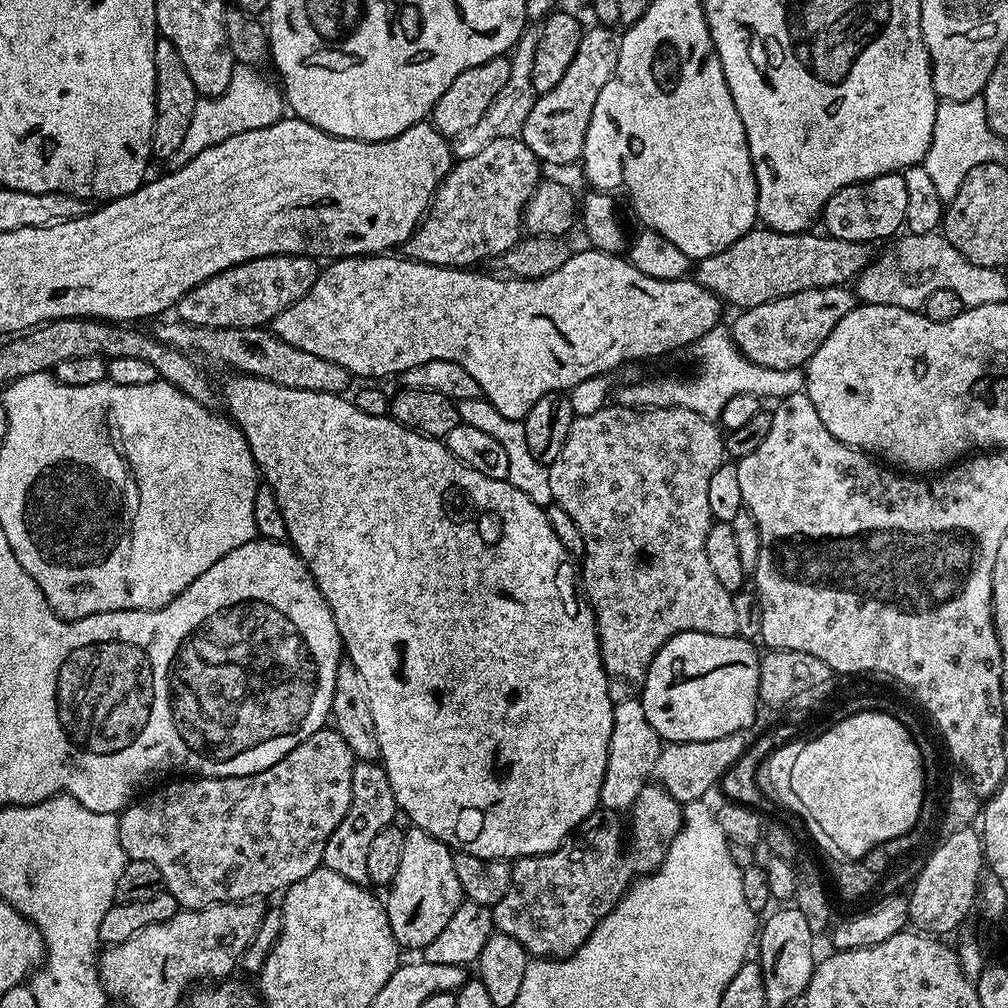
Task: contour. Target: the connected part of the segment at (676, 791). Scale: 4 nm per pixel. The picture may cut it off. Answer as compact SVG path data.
M743 735L714 738L706 742L686 742L685 744L665 743L658 754L658 762L654 766L652 776L655 783L666 789L682 806L705 799L708 791L719 785L721 778L740 762L746 751L746 740Z

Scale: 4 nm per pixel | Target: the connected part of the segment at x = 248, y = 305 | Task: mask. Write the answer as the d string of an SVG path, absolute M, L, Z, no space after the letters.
M263 256L257 260L247 260L245 264L238 264L234 268L228 268L224 272L220 272L217 276L207 277L198 287L189 290L174 306L175 315L183 320L185 324L192 324L196 328L207 328L209 330L214 328L259 328L261 326L271 325L273 318L275 318L278 313L289 308L294 302L301 300L301 298L314 286L314 282L318 275L318 267L316 268L316 264L317 261L311 256Z

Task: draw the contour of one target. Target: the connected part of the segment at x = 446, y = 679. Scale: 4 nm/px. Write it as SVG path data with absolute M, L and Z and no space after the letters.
M232 374L228 381L222 384L222 400L228 404L227 415L231 417L237 428L244 433L248 449L256 459L256 467L259 475L268 479L272 492L276 495L276 504L280 507L280 516L284 519L284 528L288 531L287 543L296 549L308 572L316 579L316 585L332 611L334 622L338 626L338 634L343 651L347 659L362 674L362 682L366 682L366 694L370 698L370 714L374 718L374 731L378 738L380 754L379 763L383 764L386 774L390 778L390 786L394 790L396 807L401 813L404 812L412 819L411 823L423 832L428 832L434 838L438 838L443 844L456 852L469 852L478 858L487 860L507 860L515 862L521 856L541 856L547 852L553 852L558 845L564 843L580 825L597 811L600 804L600 791L602 790L602 778L606 774L606 762L608 761L608 747L610 746L610 734L612 733L612 710L613 702L608 693L608 679L604 673L604 663L600 657L600 638L596 635L596 613L588 605L587 599L582 595L581 585L578 583L578 564L570 553L558 542L558 534L554 534L554 526L550 526L550 518L547 511L534 503L529 497L518 490L509 480L495 480L486 478L486 474L478 474L478 470L467 468L460 460L455 460L448 453L447 448L439 439L426 436L422 432L416 432L404 424L392 419L391 415L371 416L362 414L351 399L343 400L343 395L335 392L311 392L310 390L298 390L287 388L281 384L275 384L269 380L263 380L261 376L246 376L243 374Z

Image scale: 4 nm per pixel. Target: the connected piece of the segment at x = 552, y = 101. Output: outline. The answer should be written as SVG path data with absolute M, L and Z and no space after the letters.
M608 26L589 27L582 42L578 42L578 54L574 54L574 62L570 62L558 86L537 95L530 118L526 118L522 139L545 165L572 164L575 160L577 163L583 157L586 130L590 126L590 114L594 114L594 102L598 102L602 86L610 82L618 66L620 45L617 33L612 32L615 31Z

